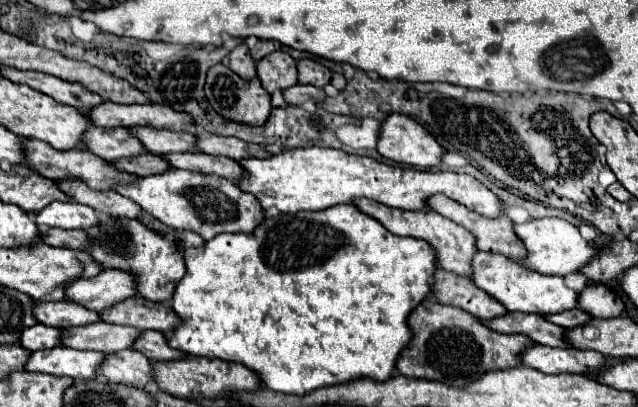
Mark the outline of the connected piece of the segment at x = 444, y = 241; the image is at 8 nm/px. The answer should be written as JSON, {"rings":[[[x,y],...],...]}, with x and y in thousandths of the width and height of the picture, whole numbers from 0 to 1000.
{"rings":[[[556,494],[556,504],[575,523],[575,528],[585,528],[600,558],[607,558],[613,572],[619,577],[632,577],[632,582],[654,582],[654,587],[666,587],[669,597],[676,597],[685,617],[685,631],[688,631],[688,651],[697,661],[697,666],[710,666],[716,676],[732,676],[738,681],[741,676],[741,631],[748,622],[748,602],[745,602],[745,582],[738,582],[738,572],[710,548],[707,538],[669,514],[663,523],[638,523],[632,514],[607,514],[607,504],[594,504],[591,494]]]}

